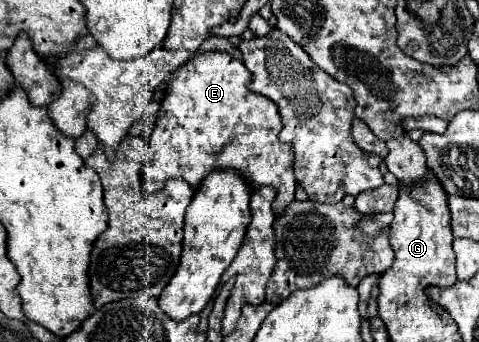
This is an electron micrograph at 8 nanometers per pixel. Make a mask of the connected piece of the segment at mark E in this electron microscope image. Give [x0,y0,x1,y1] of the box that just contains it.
[132,51,298,217]

